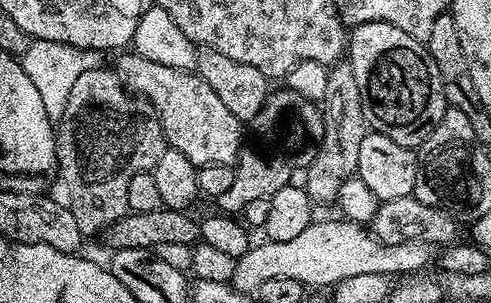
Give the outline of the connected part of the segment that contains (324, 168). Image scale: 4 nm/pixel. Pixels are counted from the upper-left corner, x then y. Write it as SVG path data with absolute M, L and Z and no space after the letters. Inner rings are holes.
M337 63L329 69L327 91L323 95L325 130L323 143L303 173L303 184L314 203L336 202L339 187L348 177L354 176L359 163L359 143L363 143L367 126L363 115L363 103L359 99L359 83L355 83L355 71L347 63ZM305 177L305 178L304 178Z

